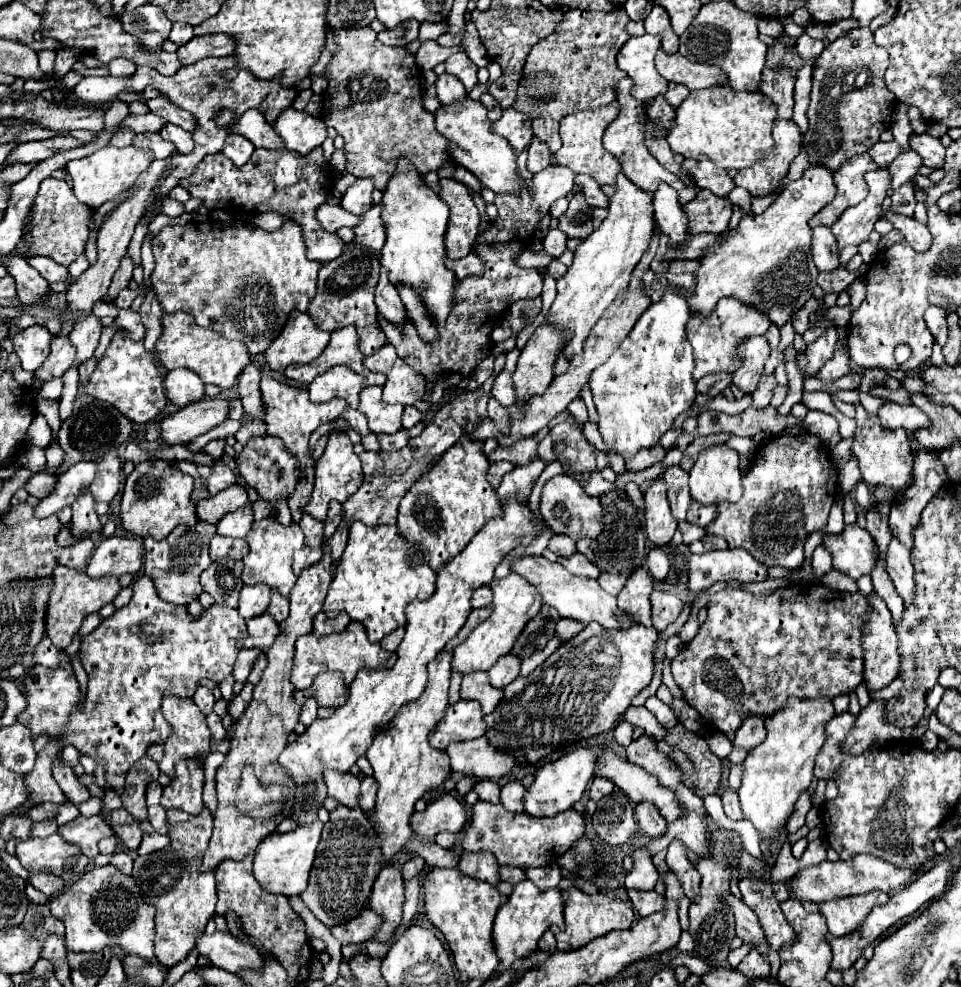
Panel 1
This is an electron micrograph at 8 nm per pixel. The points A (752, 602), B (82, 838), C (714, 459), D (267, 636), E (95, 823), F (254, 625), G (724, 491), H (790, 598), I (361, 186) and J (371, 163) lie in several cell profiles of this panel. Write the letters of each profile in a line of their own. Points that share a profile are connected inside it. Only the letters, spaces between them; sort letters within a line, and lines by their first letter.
A H
B E
C G
D F
I
J

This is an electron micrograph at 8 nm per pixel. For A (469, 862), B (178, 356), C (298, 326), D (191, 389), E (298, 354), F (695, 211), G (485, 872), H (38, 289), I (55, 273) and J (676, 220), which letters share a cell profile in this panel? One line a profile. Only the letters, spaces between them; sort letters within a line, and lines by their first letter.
A G
B
C E
D
F
H
I
J

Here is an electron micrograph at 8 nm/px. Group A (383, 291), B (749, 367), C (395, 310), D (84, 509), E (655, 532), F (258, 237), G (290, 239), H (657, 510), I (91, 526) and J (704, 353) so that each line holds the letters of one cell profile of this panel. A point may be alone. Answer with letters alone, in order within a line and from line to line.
A C
B
D I
E H
F G
J

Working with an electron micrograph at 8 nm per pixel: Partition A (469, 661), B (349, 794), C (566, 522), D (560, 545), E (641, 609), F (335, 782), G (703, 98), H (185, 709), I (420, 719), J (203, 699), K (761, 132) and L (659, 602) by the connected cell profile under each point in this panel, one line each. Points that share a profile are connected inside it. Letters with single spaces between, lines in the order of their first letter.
A
B F
C
D
E
G K
H
I
J
L

